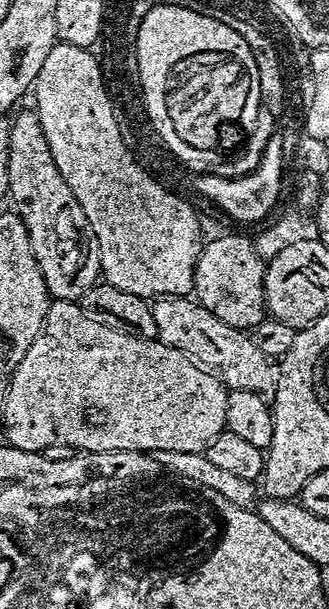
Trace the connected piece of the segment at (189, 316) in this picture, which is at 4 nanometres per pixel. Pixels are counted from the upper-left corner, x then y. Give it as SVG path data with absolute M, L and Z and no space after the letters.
M156 300L151 307L154 324L158 324L156 338L215 375L229 391L247 390L249 395L256 396L275 387L277 375L273 363L258 348L255 337L218 320L214 312L195 300Z

